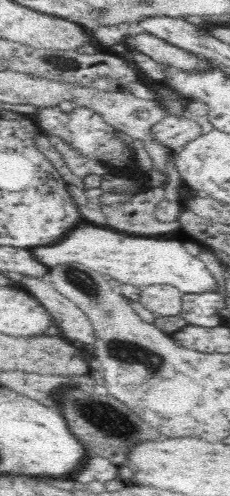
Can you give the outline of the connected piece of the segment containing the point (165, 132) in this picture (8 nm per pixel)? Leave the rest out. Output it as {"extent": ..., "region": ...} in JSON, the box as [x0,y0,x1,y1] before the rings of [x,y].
{"extent":[151,115,201,151],"region":[[[166,115],[153,124],[151,133],[161,145],[178,151],[201,135],[201,126],[185,116]]]}

